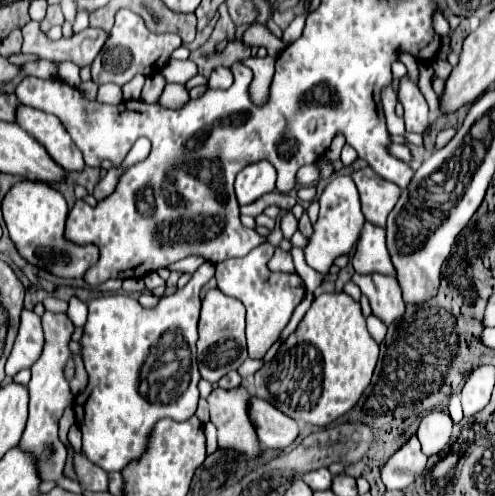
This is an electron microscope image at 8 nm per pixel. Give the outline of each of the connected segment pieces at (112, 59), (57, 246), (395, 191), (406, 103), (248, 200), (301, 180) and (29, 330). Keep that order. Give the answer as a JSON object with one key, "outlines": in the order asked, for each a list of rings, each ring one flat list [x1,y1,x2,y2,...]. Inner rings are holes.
{"outlines":[[[118,10,114,28,110,30,110,38,104,44,100,56,92,62,92,80,102,86,102,84,126,84,132,80,136,74,142,76,152,76,158,72,158,66,166,66,172,50,176,50,182,44,180,36,176,34,154,34,146,28,144,18,134,14,132,10]],[[16,182,2,200,2,212,12,242,32,266,46,268,48,272,62,278,82,278,100,258,100,250,96,246,76,246,64,240,62,234,68,206,64,196,46,182]],[[370,166,362,172,354,172,352,180,358,186,360,200,364,202,364,216,376,226,386,226,386,218,400,198,400,188,388,180,382,180]],[[406,76,400,82,400,92,398,92,398,100,404,106,404,122,406,122,406,132,416,132,416,134,424,134,430,130,432,120,428,116,428,104,422,96,422,92,418,90,416,84,412,84]],[[268,160,248,164,236,176,236,198,242,206,252,204,262,194,272,192,274,188,276,188,276,168]],[[312,164,312,166,302,166,302,168,298,170,298,176,296,176,298,186,308,186,308,184,312,184,314,180,320,180,320,178,318,178,318,166,316,166,316,164]],[[22,310,20,330,12,348,12,354,6,362,6,374,14,376,22,368,30,368,42,352,44,346,44,332,40,324,40,316,36,316,32,310]]]}

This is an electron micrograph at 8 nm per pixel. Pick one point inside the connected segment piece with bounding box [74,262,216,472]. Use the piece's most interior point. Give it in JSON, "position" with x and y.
{"position":[142,365]}

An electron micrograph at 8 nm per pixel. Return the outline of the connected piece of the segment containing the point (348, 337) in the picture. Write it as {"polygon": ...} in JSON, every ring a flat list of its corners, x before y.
{"polygon":[[324,292,314,298,276,358,254,374,254,396,270,402,296,422,328,426,362,398,376,362,378,344,368,336,360,304,344,292]]}

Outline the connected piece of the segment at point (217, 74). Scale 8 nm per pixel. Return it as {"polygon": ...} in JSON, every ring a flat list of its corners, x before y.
{"polygon":[[222,66,216,68,212,72,212,76,208,78,208,86,212,90,226,90,226,88,230,88,232,86,232,72,228,68,222,68]]}

